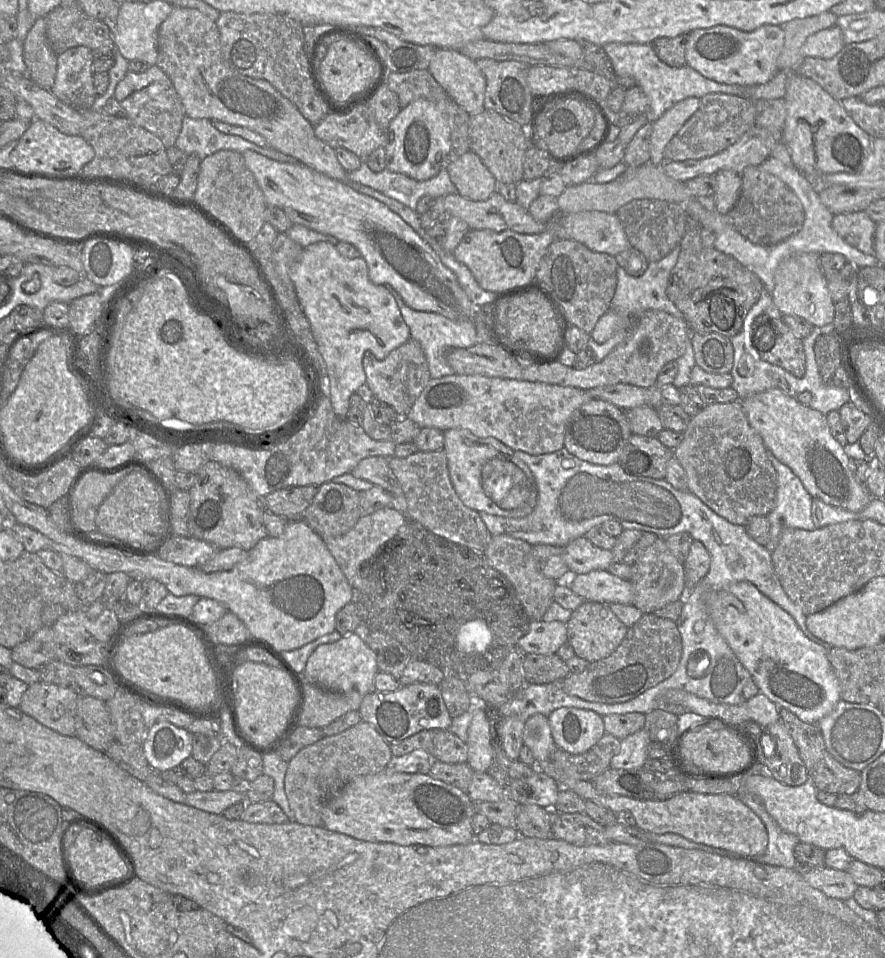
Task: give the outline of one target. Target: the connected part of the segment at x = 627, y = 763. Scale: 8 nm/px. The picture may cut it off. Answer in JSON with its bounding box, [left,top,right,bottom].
[610,728,651,769]

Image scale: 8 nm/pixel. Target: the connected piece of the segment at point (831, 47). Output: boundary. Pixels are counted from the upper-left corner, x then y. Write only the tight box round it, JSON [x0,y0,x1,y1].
[801,26,844,59]

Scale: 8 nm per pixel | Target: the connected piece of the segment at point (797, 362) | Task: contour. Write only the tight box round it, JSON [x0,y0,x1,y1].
[752,310,805,378]

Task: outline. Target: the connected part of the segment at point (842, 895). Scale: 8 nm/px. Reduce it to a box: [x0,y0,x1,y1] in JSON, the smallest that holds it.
[797,866,858,900]

